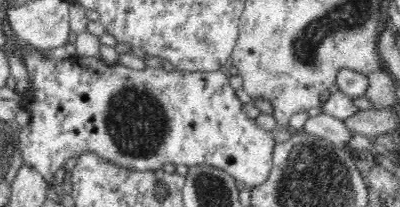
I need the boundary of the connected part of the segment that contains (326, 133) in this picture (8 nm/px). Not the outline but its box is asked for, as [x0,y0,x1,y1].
[303,113,352,149]

